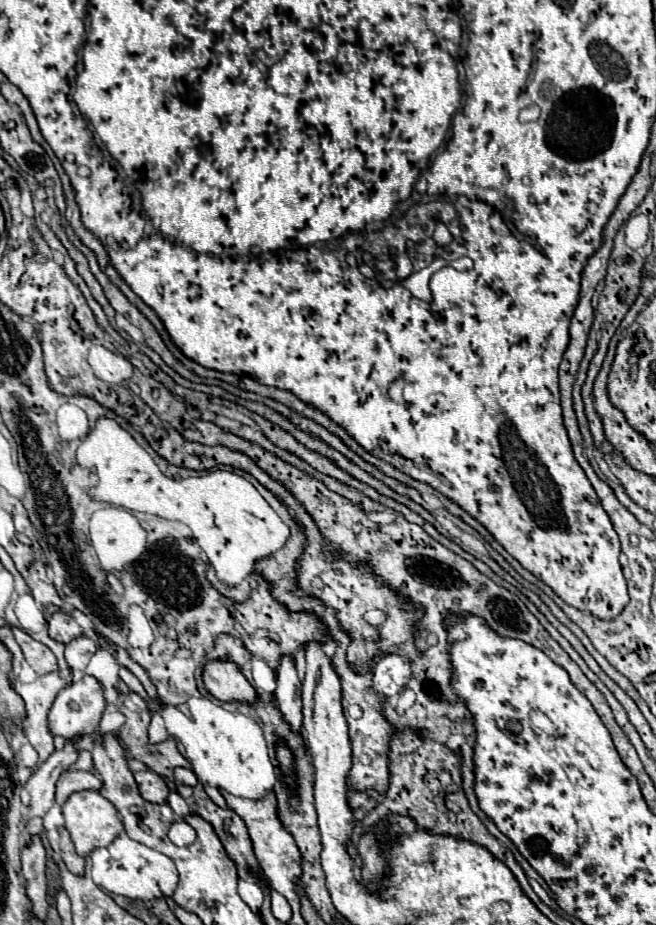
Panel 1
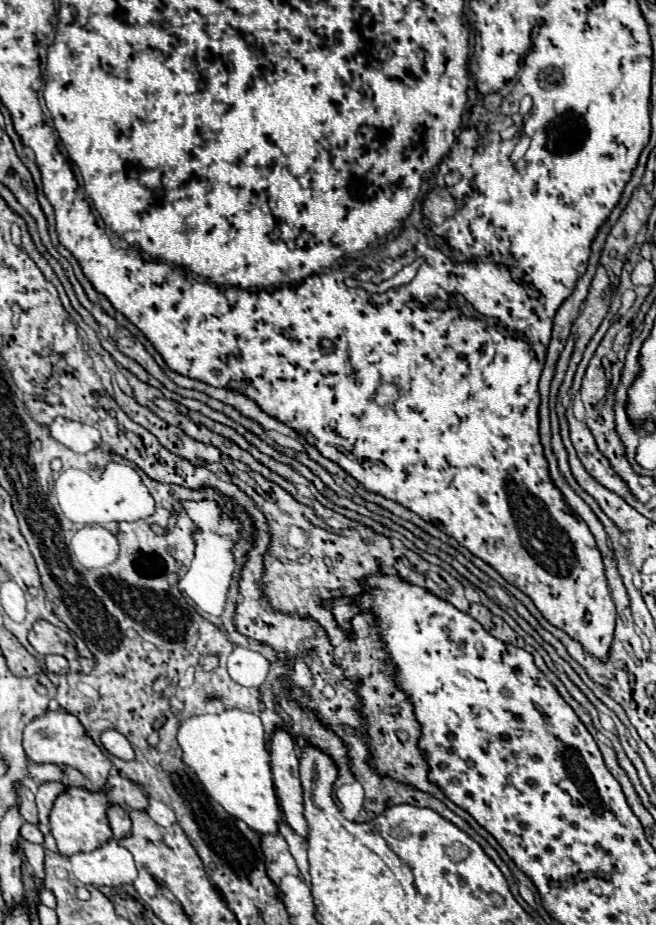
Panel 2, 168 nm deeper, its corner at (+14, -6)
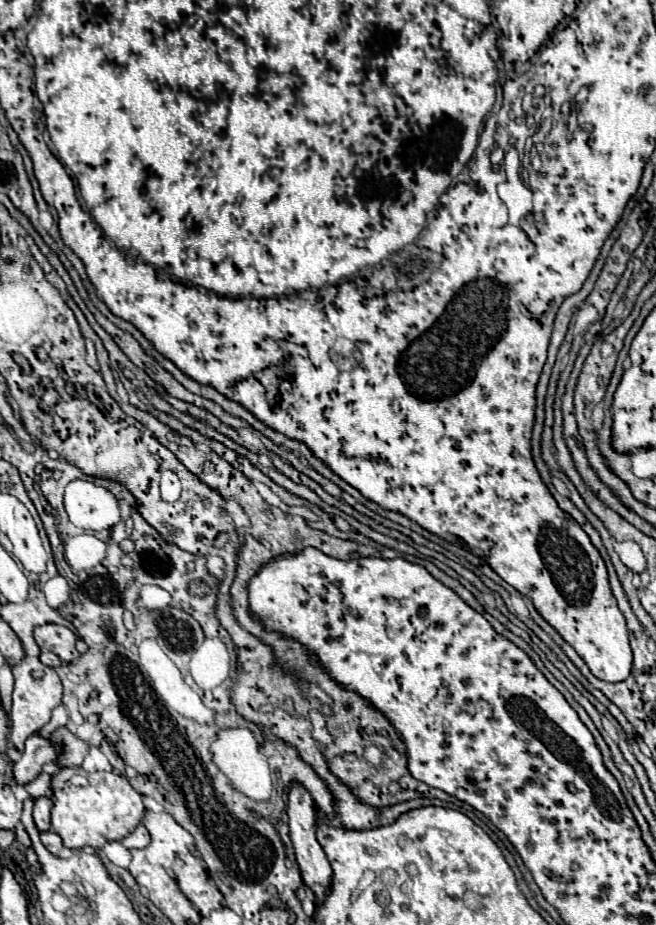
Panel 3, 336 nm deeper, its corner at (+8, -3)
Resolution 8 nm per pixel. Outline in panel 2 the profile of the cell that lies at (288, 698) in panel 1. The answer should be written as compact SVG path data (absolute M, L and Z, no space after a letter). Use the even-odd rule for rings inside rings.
M276 730L270 736L270 766L276 796L288 826L306 838L306 820L302 806L302 786L298 778L298 752L296 742L288 730Z

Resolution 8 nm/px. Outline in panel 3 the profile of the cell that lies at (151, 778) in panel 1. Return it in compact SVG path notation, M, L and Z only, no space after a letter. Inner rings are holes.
M62 767L52 775L52 831L58 833L68 849L86 845L102 849L108 841L122 841L142 823L142 795L132 789L126 777L108 771L88 773L82 767Z

